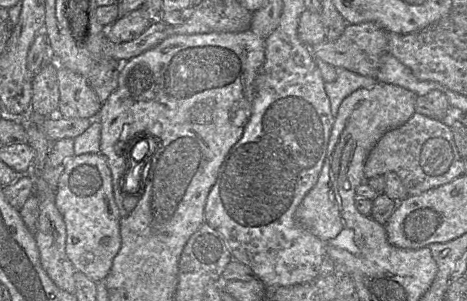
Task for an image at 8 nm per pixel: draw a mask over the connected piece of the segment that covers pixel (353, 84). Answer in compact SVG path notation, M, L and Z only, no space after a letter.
M335 67L337 77L333 82L325 82L325 92L329 97L331 114L336 117L342 101L358 89L374 87L378 80L373 77L362 76L343 67Z

